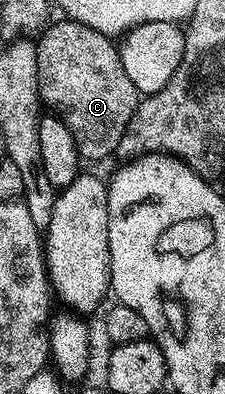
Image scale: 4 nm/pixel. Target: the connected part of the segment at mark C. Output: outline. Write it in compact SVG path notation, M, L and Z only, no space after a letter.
M61 18L58 24L50 23L40 33L39 39L41 41L35 49L37 88L41 91L41 99L47 105L48 111L56 114L67 126L67 130L71 130L77 155L82 161L105 160L108 156L112 157L119 146L119 138L123 138L139 103L135 82L131 82L131 78L127 78L127 70L123 70L118 45L99 30L91 30L91 26L68 18Z

